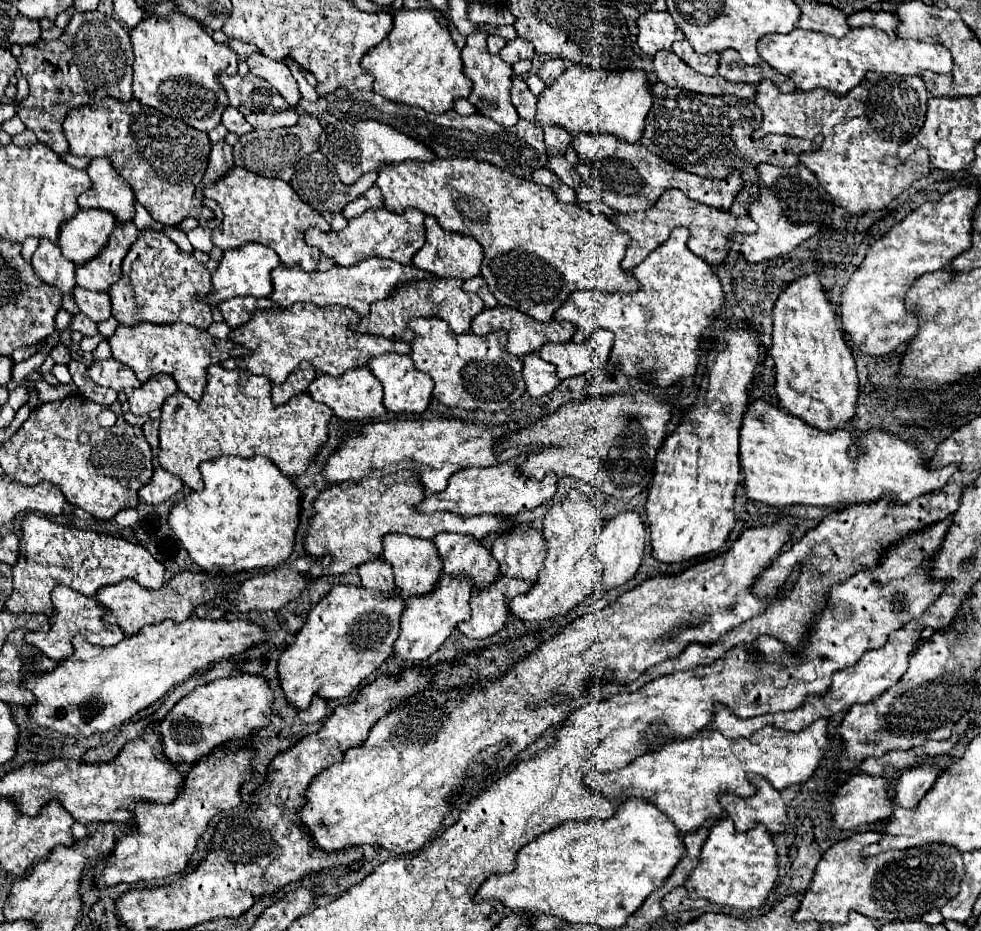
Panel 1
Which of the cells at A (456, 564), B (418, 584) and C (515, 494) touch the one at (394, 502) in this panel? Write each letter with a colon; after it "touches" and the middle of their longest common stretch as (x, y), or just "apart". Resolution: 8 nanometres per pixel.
A: touches (458, 533)
B: touches (403, 534)
C: touches (455, 513)

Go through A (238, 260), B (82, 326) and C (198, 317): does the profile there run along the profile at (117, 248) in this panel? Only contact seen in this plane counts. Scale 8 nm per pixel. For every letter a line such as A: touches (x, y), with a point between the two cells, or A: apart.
A: apart
B: apart
C: touches (122, 260)

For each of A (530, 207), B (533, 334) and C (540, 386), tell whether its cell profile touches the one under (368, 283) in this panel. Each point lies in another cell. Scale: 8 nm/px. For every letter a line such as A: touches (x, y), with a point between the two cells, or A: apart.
A: touches (425, 270)
B: apart
C: apart

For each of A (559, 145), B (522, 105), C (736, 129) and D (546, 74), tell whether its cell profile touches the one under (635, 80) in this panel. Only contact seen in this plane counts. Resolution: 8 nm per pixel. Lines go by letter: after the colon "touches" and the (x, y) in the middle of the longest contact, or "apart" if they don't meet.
A: touches (559, 126)
B: touches (536, 109)
C: touches (647, 111)
D: touches (558, 76)

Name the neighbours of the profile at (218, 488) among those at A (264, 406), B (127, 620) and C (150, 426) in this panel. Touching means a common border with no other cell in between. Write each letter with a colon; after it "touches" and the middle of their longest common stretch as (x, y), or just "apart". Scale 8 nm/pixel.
A: touches (237, 456)
B: touches (212, 573)
C: apart

